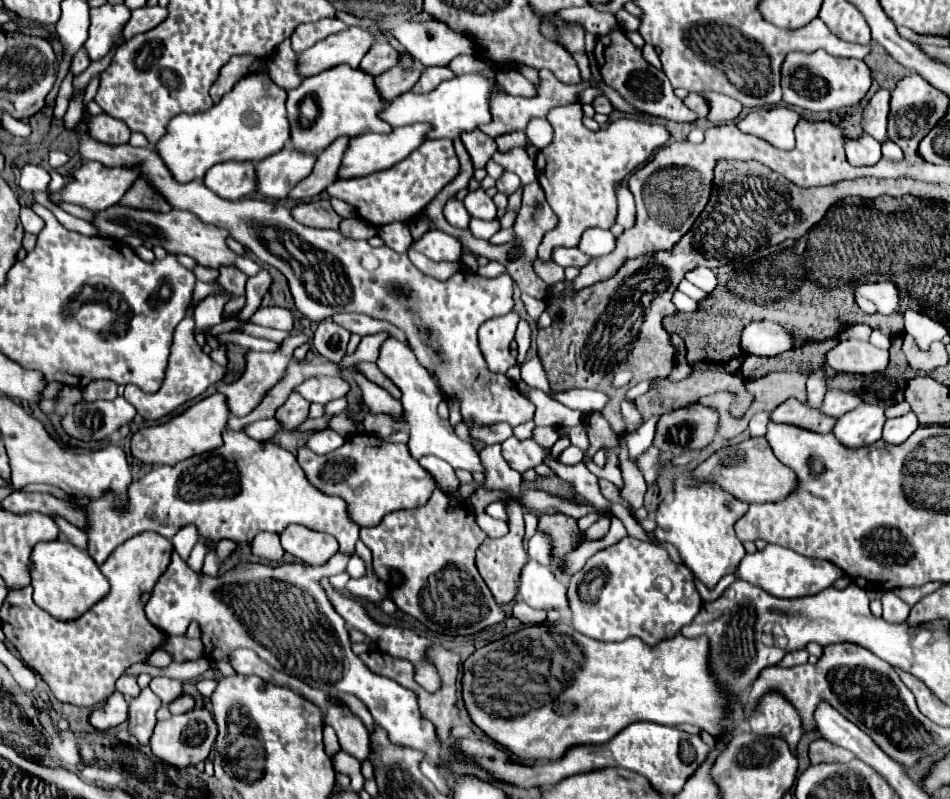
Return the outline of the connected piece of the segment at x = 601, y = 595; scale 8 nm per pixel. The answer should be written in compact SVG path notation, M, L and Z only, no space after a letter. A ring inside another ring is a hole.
M624 537L616 545L598 551L582 571L572 575L568 605L572 625L592 639L612 643L640 637L644 643L654 645L658 639L674 637L684 625L692 623L702 599L692 571L674 563L662 545Z

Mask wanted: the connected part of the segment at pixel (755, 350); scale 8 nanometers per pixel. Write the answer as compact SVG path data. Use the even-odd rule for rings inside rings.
M752 321L742 329L742 351L748 355L774 357L794 347L792 335L772 321Z

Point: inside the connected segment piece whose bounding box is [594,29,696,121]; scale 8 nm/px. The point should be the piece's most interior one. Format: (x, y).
(621, 63)

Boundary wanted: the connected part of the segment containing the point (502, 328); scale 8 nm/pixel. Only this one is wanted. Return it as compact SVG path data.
M512 311L498 319L486 321L478 331L480 351L492 373L506 373L512 365L516 365L516 359L510 355L510 343L514 339L518 319L518 313Z

